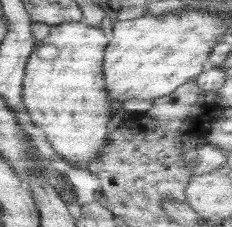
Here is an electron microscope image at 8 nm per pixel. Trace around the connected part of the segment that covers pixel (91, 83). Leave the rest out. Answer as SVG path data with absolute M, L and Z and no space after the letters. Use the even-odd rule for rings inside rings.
M85 21L66 22L51 26L49 34L40 42L28 58L23 79L23 106L26 107L34 125L38 125L56 157L64 159L72 167L88 167L95 163L101 149L107 144L108 121L110 120L110 107L104 91L102 79L102 57L108 45L108 35L100 27L92 27ZM44 45L56 48L56 56L52 59L42 59L38 50Z

